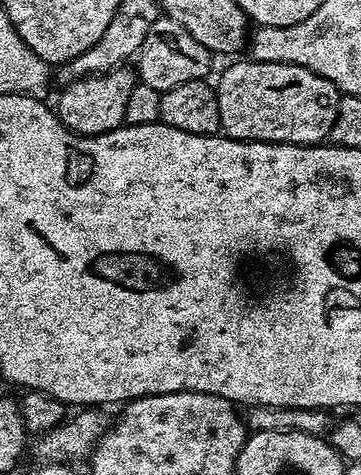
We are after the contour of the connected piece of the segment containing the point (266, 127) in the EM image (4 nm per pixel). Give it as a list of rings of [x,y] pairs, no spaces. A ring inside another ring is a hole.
[[[254,58],[231,64],[219,76],[215,88],[217,106],[221,110],[221,132],[233,140],[256,140],[266,144],[305,144],[319,146],[330,137],[333,118],[337,118],[337,106],[341,95],[339,88],[329,78],[305,70],[296,64],[261,62]]]

